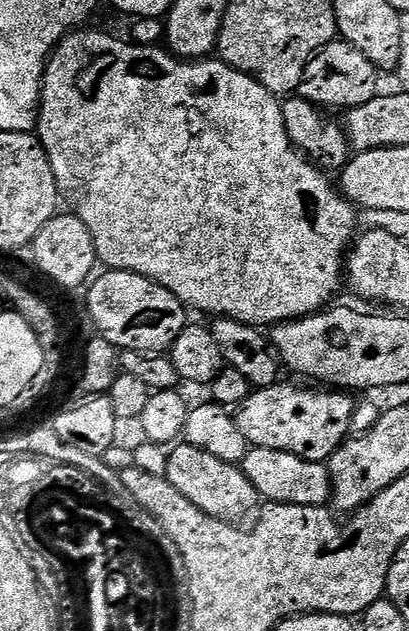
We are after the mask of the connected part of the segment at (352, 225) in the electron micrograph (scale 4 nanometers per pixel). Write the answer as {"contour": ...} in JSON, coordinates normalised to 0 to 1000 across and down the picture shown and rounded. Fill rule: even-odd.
{"contour":[[[188,44],[159,55],[147,67],[139,68],[137,79],[120,87],[117,98],[110,100],[110,122],[100,125],[100,166],[90,184],[90,197],[86,211],[100,220],[105,235],[120,249],[125,266],[134,273],[134,285],[139,298],[152,315],[159,314],[171,320],[176,338],[203,349],[203,355],[213,355],[213,368],[222,368],[222,380],[232,387],[232,399],[249,423],[269,428],[318,428],[340,437],[359,437],[372,447],[384,447],[399,456],[408,456],[443,479],[450,479],[455,487],[482,491],[494,491],[513,501],[543,501],[548,504],[570,504],[577,509],[601,510],[631,520],[663,520],[680,512],[707,510],[716,506],[746,502],[746,499],[773,498],[778,491],[797,483],[795,479],[831,453],[839,453],[839,429],[848,422],[848,398],[856,395],[858,385],[868,377],[873,358],[873,339],[861,320],[834,306],[822,293],[804,290],[807,279],[785,263],[768,260],[743,242],[731,241],[726,231],[719,230],[714,220],[707,219],[702,203],[694,200],[694,177],[689,163],[682,160],[680,151],[667,149],[653,139],[633,135],[614,119],[594,116],[592,111],[579,111],[572,105],[557,105],[538,95],[445,95],[425,89],[411,78],[391,79],[384,73],[323,73],[315,67],[293,67],[286,60],[274,60],[267,54],[254,54],[252,49],[237,48],[230,54],[215,54],[208,44]]]}

